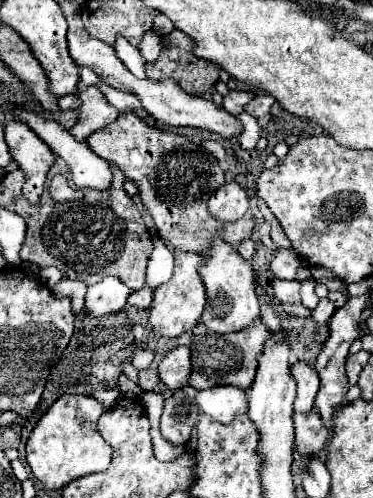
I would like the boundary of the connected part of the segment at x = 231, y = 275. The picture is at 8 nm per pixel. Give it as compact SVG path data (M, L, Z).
M215 240L213 248L207 256L205 266L201 266L201 278L207 288L207 306L203 310L201 322L217 334L237 332L247 326L257 324L259 320L259 300L255 296L255 272L245 262L237 250L233 250L227 242Z

